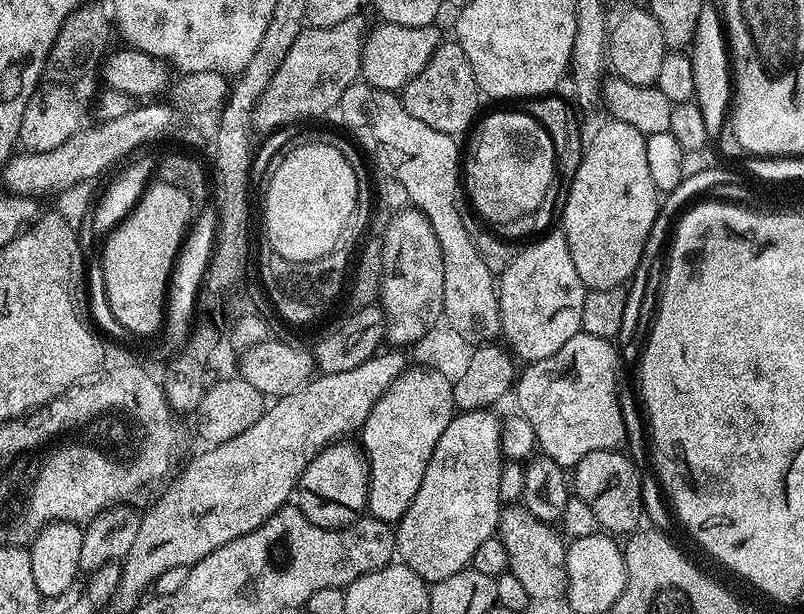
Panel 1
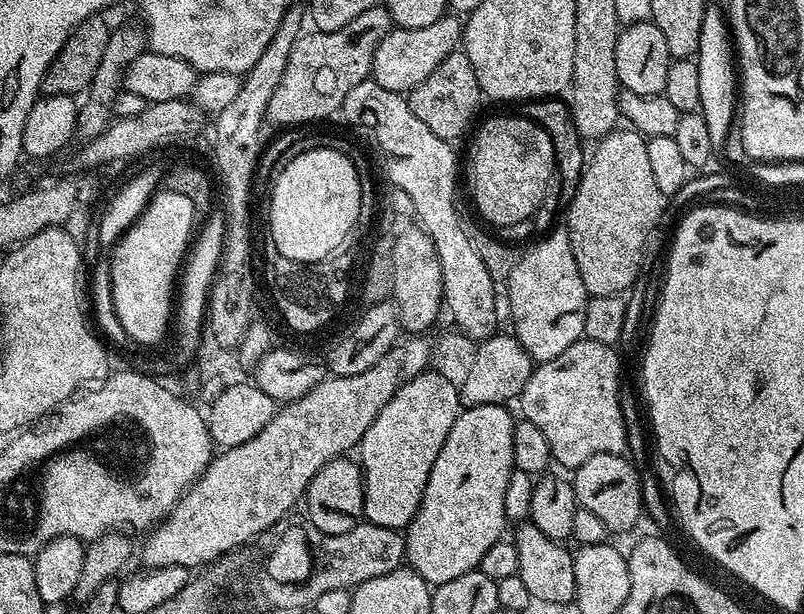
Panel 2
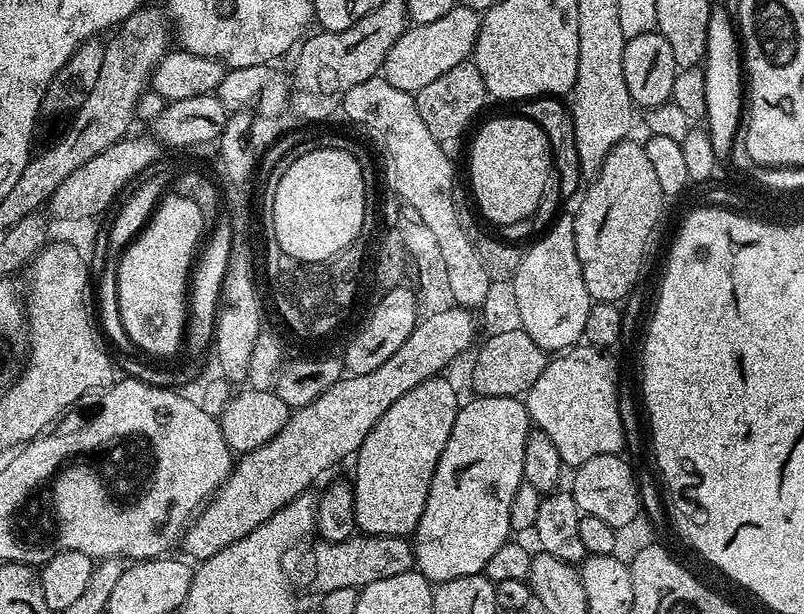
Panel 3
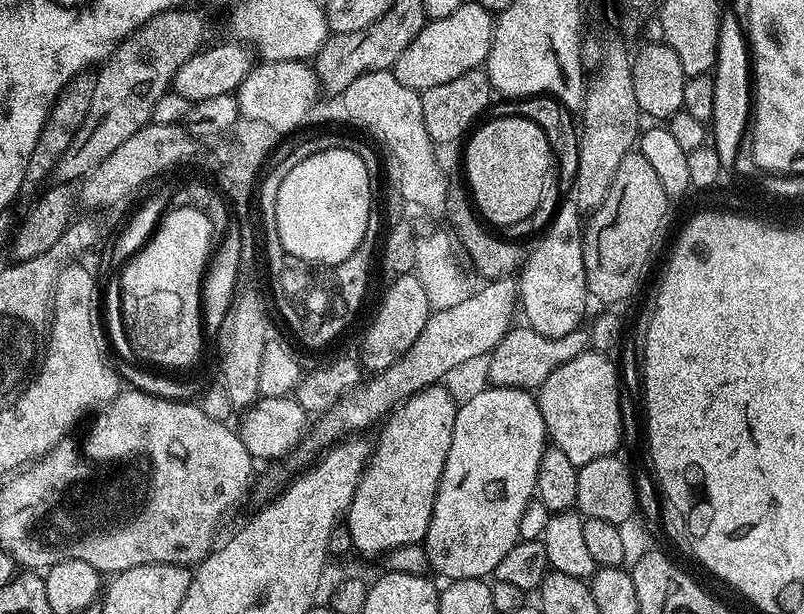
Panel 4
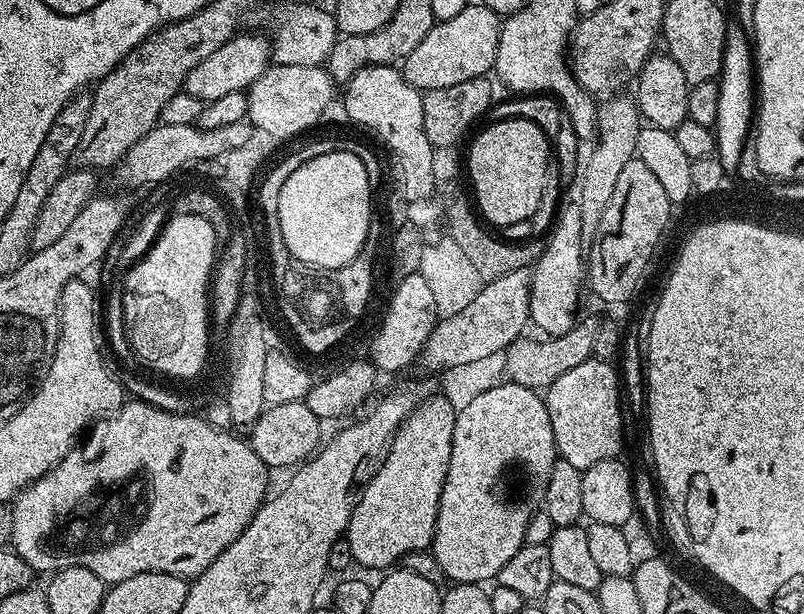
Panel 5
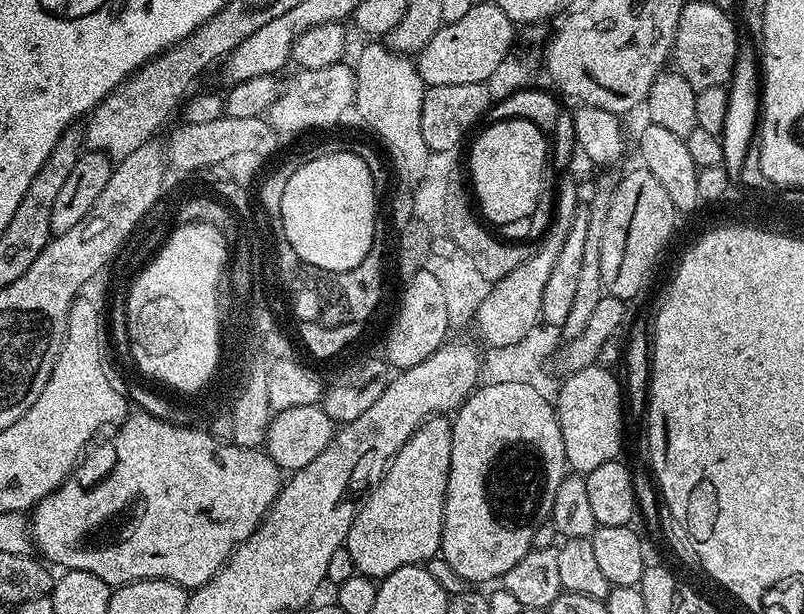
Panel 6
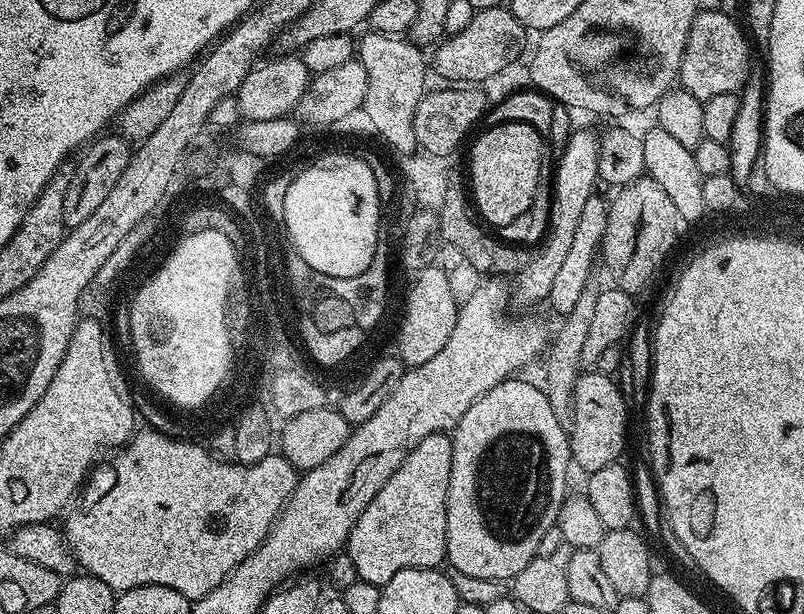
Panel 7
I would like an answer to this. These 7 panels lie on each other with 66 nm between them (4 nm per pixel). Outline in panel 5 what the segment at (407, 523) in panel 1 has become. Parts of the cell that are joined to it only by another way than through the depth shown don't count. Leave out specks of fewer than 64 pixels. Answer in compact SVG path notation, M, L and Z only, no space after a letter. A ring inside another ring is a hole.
M501 382L480 394L470 406L457 411L450 466L442 486L430 549L449 581L478 585L488 582L484 580L495 581L498 570L502 570L524 545L527 524L541 507L544 486L556 459L558 453L554 430L550 430L550 414L544 405L544 396L537 389Z

